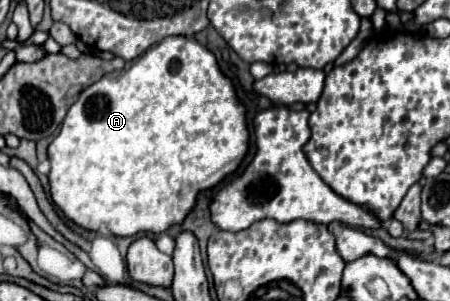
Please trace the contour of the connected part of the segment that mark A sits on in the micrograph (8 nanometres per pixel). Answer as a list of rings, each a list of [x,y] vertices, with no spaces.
[[[169,36],[169,38],[161,40],[159,44],[151,46],[139,58],[125,62],[121,76],[117,70],[111,74],[105,74],[99,82],[91,84],[89,88],[85,88],[79,94],[77,102],[69,108],[59,134],[47,148],[47,156],[51,162],[51,172],[49,172],[51,200],[61,208],[61,212],[71,222],[75,222],[77,226],[81,226],[89,232],[109,230],[113,236],[135,236],[139,232],[161,234],[161,232],[167,232],[171,226],[183,224],[187,214],[195,208],[195,200],[197,200],[199,192],[205,192],[205,190],[217,186],[223,178],[227,178],[241,166],[243,158],[249,152],[249,130],[247,130],[247,118],[245,118],[247,112],[245,112],[243,102],[237,98],[233,82],[221,72],[221,68],[215,60],[217,60],[215,54],[211,50],[207,50],[205,46],[201,46],[197,40],[185,38],[185,36]]]

